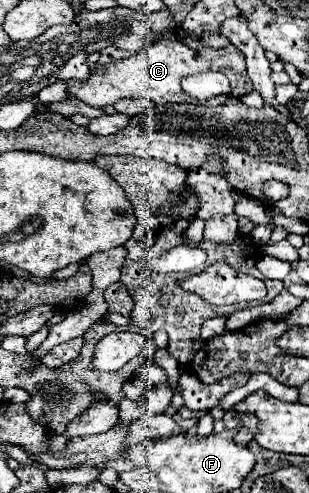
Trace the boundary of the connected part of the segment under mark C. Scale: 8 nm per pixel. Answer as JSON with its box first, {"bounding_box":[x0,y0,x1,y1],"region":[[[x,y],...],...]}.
{"bounding_box":[66,39,250,109],"region":[[[156,39],[156,43],[148,43],[144,51],[134,53],[126,59],[118,59],[108,63],[106,67],[96,67],[88,75],[88,79],[66,79],[66,95],[80,99],[82,103],[102,109],[106,105],[114,105],[118,99],[124,97],[148,97],[156,105],[164,103],[192,103],[192,97],[188,97],[180,89],[180,79],[190,73],[202,73],[202,71],[222,71],[230,85],[234,95],[238,97],[242,91],[250,89],[250,79],[246,75],[246,63],[240,49],[228,45],[222,49],[210,49],[202,47],[200,51],[190,49],[188,45],[180,43],[178,39]]]}

